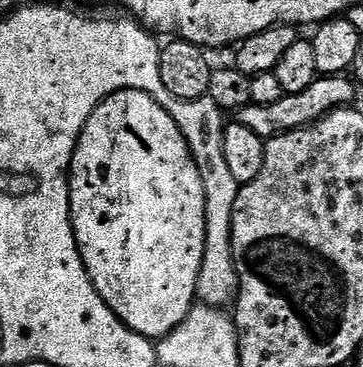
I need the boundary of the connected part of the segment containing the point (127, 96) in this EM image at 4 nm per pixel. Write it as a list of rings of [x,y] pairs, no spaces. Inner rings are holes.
[[[122,90],[109,96],[96,108],[93,116],[85,124],[81,136],[77,140],[77,148],[71,157],[71,223],[75,229],[75,239],[92,284],[97,288],[101,300],[114,314],[133,332],[152,340],[162,340],[171,334],[188,318],[197,302],[199,294],[199,273],[205,256],[205,188],[201,184],[201,172],[191,155],[185,136],[181,136],[181,128],[157,104],[153,96],[140,90]]]

